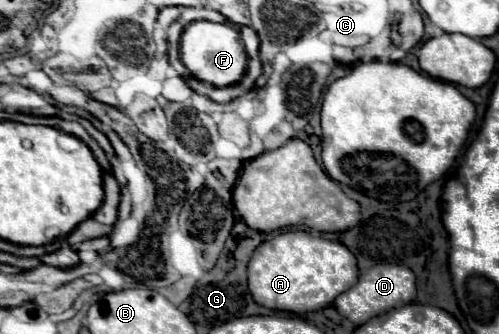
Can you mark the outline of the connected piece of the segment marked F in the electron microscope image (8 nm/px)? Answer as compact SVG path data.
M211 21L189 23L183 29L179 53L181 53L181 61L193 73L193 77L215 87L227 87L237 83L247 67L247 53L245 47L241 45L239 33L233 27L221 23L211 23Z

